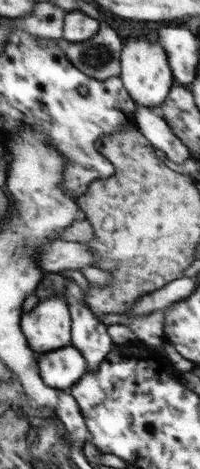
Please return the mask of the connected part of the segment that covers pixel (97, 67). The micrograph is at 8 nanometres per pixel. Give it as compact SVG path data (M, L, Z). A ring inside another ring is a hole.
M102 16L99 21L99 32L90 40L72 43L64 38L56 39L70 62L96 80L106 80L121 73L122 40L106 22L102 22L104 18Z

